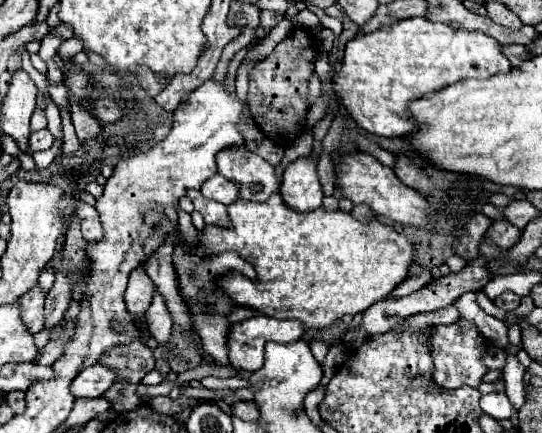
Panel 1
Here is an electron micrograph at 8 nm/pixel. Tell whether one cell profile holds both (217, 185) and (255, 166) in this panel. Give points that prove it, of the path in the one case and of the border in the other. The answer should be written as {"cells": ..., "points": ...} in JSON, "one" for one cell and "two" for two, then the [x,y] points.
{"cells":"two","points":[[217,173],[220,173],[222,174],[222,176],[224,176],[224,178],[230,179],[232,182],[237,183],[239,188],[239,198]]}

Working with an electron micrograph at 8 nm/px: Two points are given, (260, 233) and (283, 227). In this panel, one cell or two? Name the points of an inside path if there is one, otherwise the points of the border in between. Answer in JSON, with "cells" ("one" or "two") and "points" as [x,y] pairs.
{"cells":"one","points":[[260,240]]}

